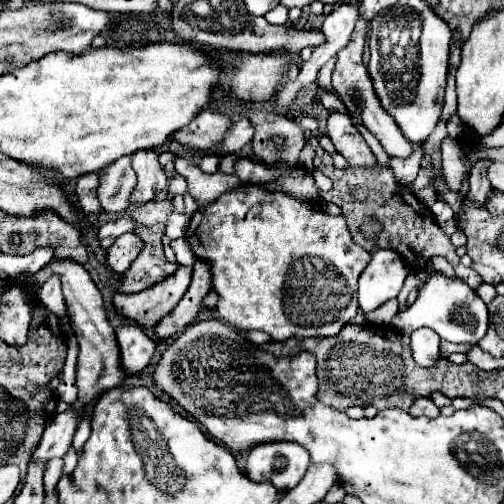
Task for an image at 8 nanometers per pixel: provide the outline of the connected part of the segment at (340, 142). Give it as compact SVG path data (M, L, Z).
M329 113L327 117L327 135L333 141L335 149L349 161L351 167L371 167L377 163L373 151L361 137L361 133L353 127L351 119L345 113Z

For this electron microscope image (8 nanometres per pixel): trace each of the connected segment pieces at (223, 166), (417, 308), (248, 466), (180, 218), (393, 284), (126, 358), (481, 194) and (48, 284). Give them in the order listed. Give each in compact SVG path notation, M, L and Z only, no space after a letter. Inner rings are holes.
M223 155L221 157L221 163L219 163L219 171L221 173L227 173L227 175L233 175L235 173L235 163L241 159L241 155Z
M433 271L427 277L425 285L419 289L415 303L405 313L395 315L391 325L401 335L411 335L419 327L429 327L445 341L475 345L487 333L489 315L487 315L487 305L481 301L481 297L467 283L463 283L457 277L451 279L445 273Z
M267 443L249 451L243 473L251 481L269 481L279 491L293 489L309 467L309 455L295 443Z
M179 213L169 215L169 221L167 221L167 237L171 237L171 239L183 237L185 235L185 229L187 229L187 223L189 223L189 217L187 215L179 215Z
M379 249L359 277L359 305L363 313L375 311L385 301L395 299L409 275L409 265L397 251Z
M121 325L117 329L117 343L121 353L121 369L127 377L139 375L155 353L155 341L137 325Z
M479 159L471 169L469 178L469 195L477 199L477 203L485 201L487 191L491 189L491 183L487 179L486 169L491 165L489 159Z
M51 275L37 291L39 299L43 301L45 307L49 307L55 315L63 317L65 315L65 299L63 299L63 293L61 293L61 277L59 275Z

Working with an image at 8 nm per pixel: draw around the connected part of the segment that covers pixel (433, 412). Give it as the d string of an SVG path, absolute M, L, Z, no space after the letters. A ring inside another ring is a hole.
M419 397L419 399L413 401L409 415L413 415L413 417L421 417L421 415L437 417L437 415L439 415L439 407L435 407L435 403L433 403L431 399L427 399L427 397Z

